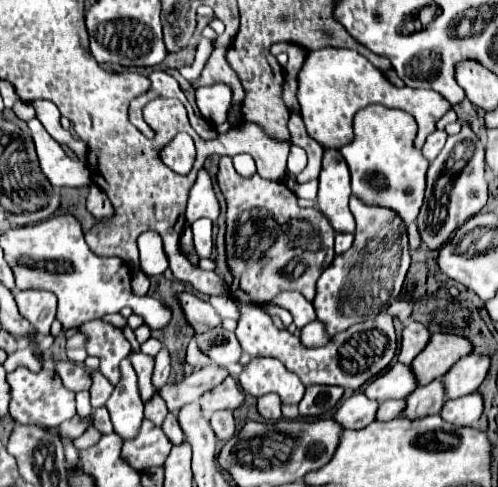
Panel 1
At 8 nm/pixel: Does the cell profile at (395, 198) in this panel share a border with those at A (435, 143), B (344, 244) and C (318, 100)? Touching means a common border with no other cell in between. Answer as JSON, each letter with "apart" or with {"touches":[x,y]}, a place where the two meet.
{"A":{"touches":[424,157]},"B":"apart","C":{"touches":[385,107]}}

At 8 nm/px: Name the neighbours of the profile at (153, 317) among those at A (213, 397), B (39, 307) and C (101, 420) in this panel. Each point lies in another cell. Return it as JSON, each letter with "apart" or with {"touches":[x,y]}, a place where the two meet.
{"A":"apart","B":{"touches":[48,291]},"C":"apart"}

